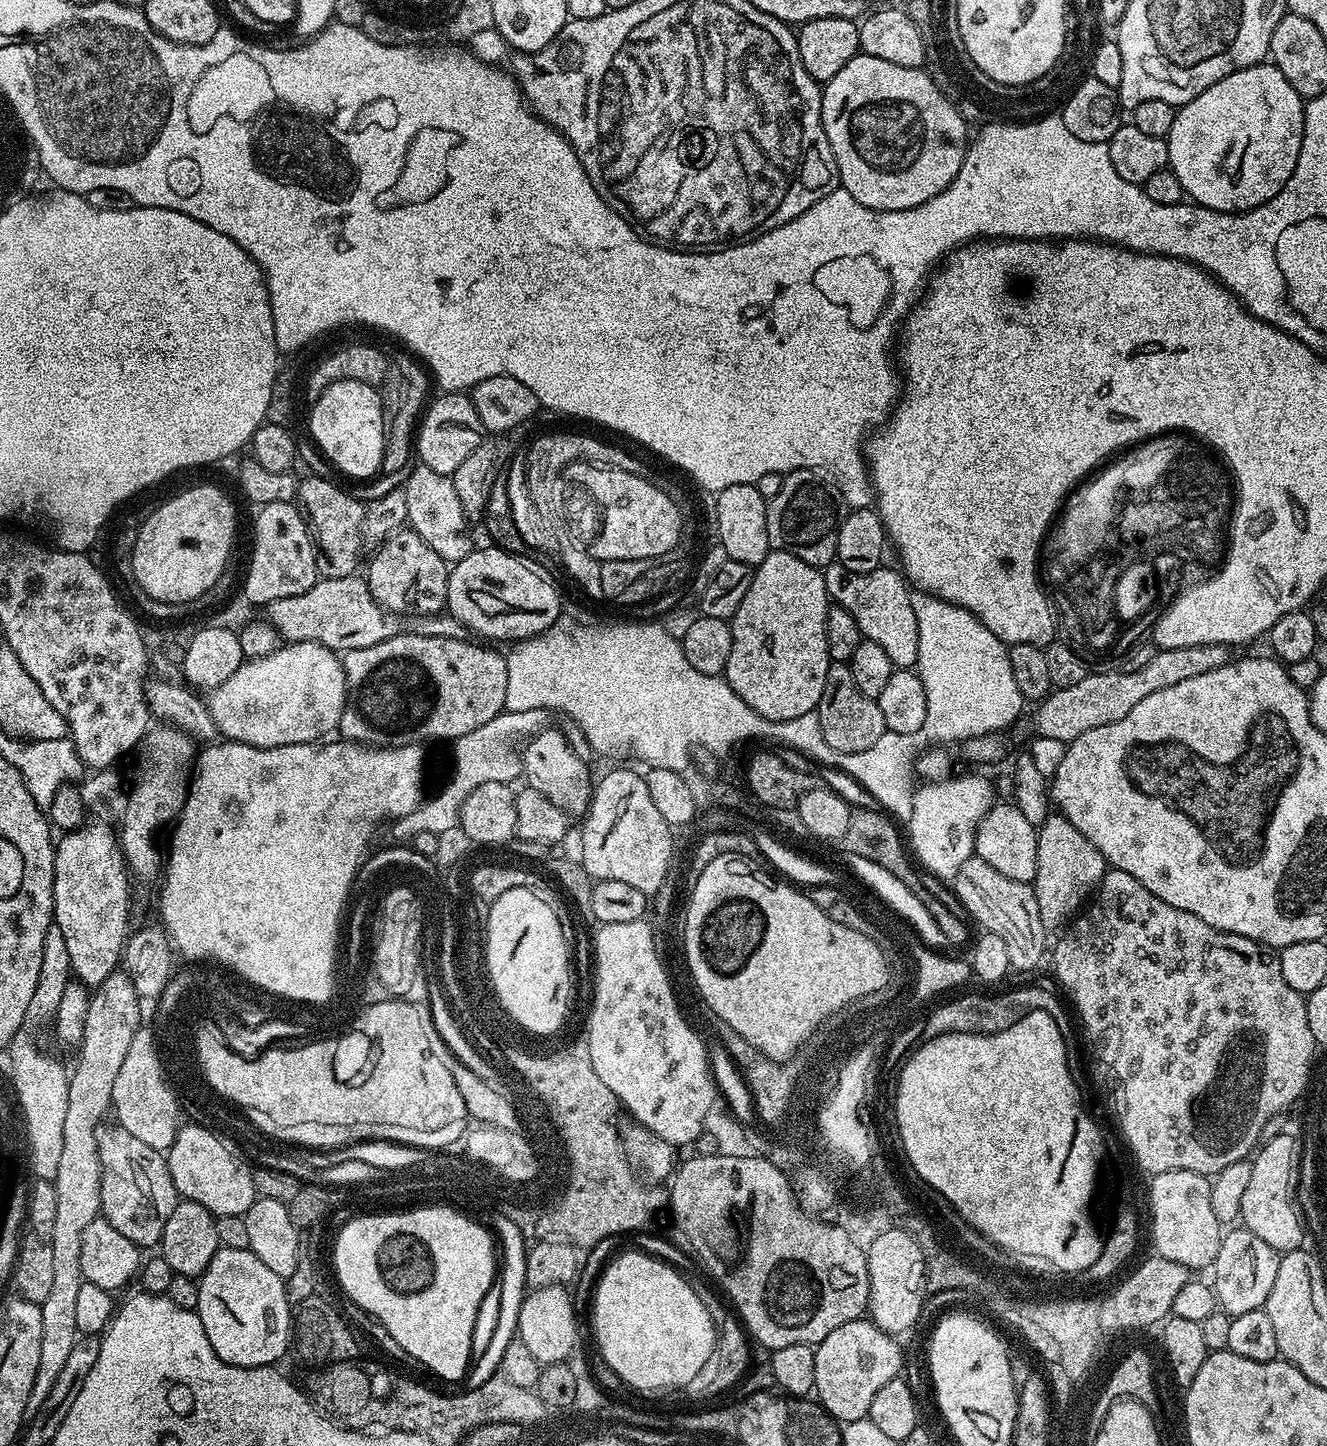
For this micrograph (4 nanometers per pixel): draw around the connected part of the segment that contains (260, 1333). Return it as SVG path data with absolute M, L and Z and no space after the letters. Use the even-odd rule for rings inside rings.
M220 1247L210 1258L210 1266L198 1277L198 1306L195 1312L200 1315L202 1330L206 1330L206 1338L210 1338L210 1346L214 1346L214 1354L222 1358L230 1366L243 1368L267 1368L275 1365L284 1355L289 1355L292 1340L293 1305L288 1302L284 1289L284 1281L274 1274L248 1248L234 1250Z

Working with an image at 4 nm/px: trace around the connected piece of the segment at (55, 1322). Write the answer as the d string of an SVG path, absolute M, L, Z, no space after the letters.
M123 970L112 972L104 982L94 988L89 998L85 1033L78 1047L80 1057L76 1060L76 1069L73 1067L68 1077L66 1122L62 1125L62 1155L54 1181L58 1194L58 1210L55 1211L56 1227L50 1237L50 1255L54 1258L54 1279L50 1286L50 1294L46 1294L46 1298L39 1305L42 1310L42 1347L38 1357L38 1374L34 1374L34 1386L28 1399L29 1413L36 1412L42 1406L42 1402L46 1402L46 1394L50 1394L54 1382L58 1382L58 1374L62 1374L62 1366L66 1366L67 1356L70 1350L74 1350L78 1339L75 1299L78 1289L86 1283L82 1274L82 1230L86 1230L86 1226L90 1226L90 1222L100 1216L101 1170L96 1133L105 1123L104 1115L109 1115L112 1107L114 1078L118 1078L118 1069L121 1068L126 1053L130 1051L130 1042L142 1026L140 1007L142 1007L140 995L134 990L134 982L130 982L127 972Z

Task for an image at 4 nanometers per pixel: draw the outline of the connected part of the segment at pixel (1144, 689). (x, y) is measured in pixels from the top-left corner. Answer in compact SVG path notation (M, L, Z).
M1203 644L1202 646L1182 646L1181 648L1162 648L1142 666L1142 670L1133 672L1089 671L1078 686L1056 688L1035 705L1036 733L1039 738L1054 738L1065 746L1078 734L1086 734L1086 730L1094 730L1097 726L1110 726L1110 722L1118 722L1118 718L1126 718L1142 698L1154 694L1154 690L1166 690L1166 686L1175 686L1177 682L1186 682L1186 678L1194 678L1198 674L1207 674L1210 670L1218 670L1218 666L1230 663L1229 645Z

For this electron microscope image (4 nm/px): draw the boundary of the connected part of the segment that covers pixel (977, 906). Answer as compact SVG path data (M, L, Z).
M973 854L962 862L954 877L954 887L958 898L962 898L962 909L973 921L977 920L985 932L993 930L1046 930L1039 914L1038 898L1032 884L1014 882L1006 878L987 862L982 862Z

